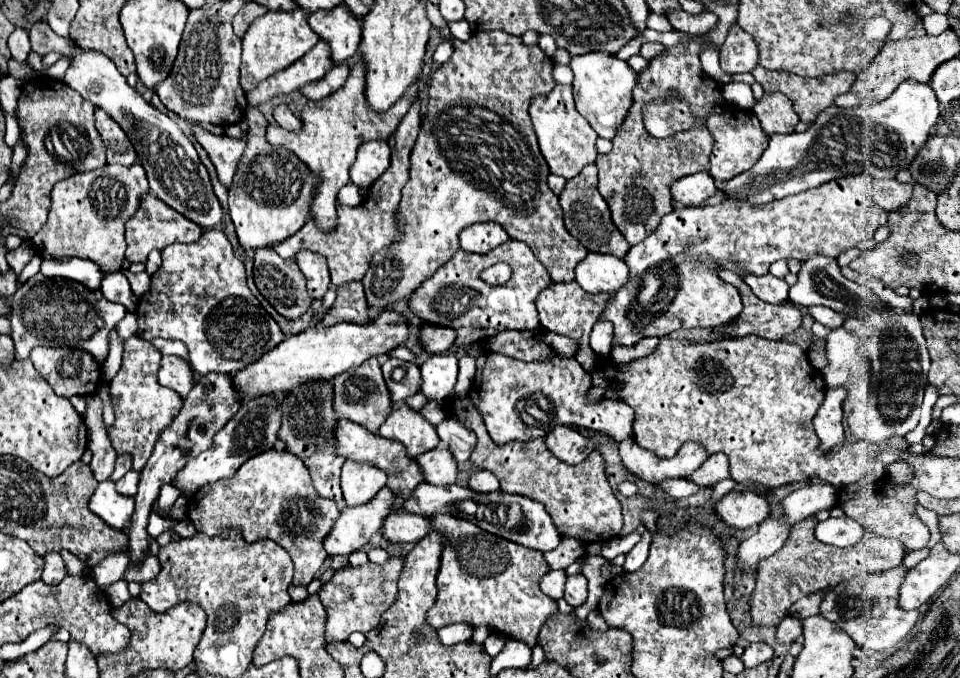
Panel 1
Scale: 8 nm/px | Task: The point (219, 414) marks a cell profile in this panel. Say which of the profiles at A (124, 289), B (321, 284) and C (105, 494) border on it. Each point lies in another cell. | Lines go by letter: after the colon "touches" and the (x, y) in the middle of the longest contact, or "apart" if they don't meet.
A: apart
B: apart
C: touches (132, 512)

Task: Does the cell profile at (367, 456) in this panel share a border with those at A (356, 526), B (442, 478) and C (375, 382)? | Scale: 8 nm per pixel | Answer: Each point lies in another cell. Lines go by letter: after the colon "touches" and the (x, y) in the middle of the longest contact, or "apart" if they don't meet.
A: touches (391, 492)
B: touches (421, 469)
C: touches (358, 423)

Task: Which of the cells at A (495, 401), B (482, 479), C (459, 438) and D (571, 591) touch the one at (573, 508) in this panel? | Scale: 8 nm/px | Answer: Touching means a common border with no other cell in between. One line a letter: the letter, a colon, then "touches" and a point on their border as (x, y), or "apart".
A: touches (487, 429)
B: touches (492, 473)
C: touches (471, 430)
D: apart

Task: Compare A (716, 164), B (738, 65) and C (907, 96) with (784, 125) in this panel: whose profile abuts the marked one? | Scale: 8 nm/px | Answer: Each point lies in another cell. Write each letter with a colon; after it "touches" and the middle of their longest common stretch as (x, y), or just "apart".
A: touches (759, 124)
B: apart
C: touches (781, 133)

